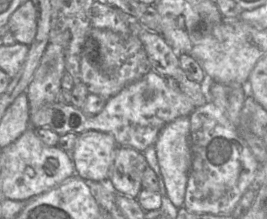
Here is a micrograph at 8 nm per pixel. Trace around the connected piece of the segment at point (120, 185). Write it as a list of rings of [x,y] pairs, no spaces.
[[[118,146],[107,184],[116,192],[137,199],[143,189],[142,177],[148,166],[142,152]]]

